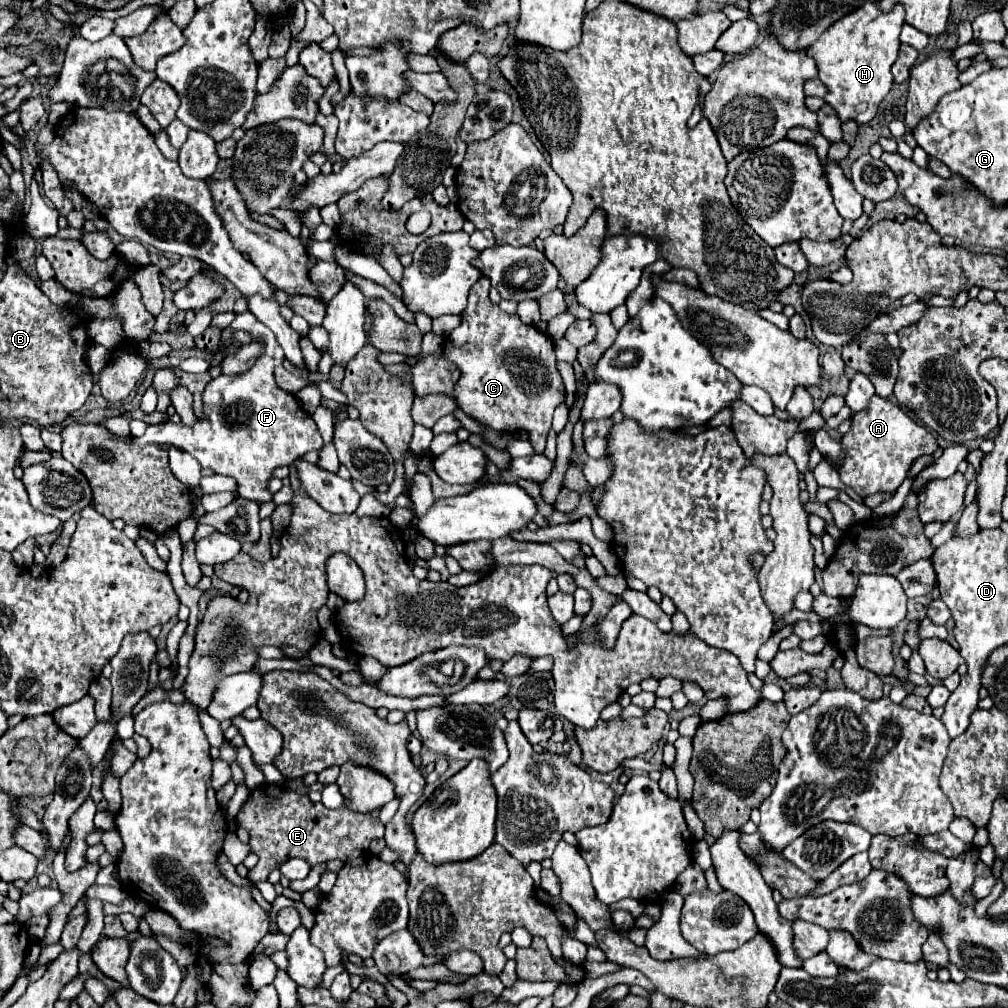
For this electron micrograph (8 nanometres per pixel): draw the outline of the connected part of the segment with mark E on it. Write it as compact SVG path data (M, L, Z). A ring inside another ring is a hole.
M263 784L251 790L249 800L237 814L237 826L249 832L249 846L259 856L259 864L249 870L249 880L267 880L273 868L279 868L287 858L303 858L311 866L325 864L327 860L357 858L369 850L371 840L383 838L383 824L371 822L369 818L341 810L329 810L321 802L311 802L309 796L291 792L283 786Z

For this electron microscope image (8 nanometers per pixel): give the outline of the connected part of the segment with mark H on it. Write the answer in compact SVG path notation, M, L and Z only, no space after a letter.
M865 2L855 12L831 24L819 40L807 48L807 54L817 62L819 80L829 88L825 102L837 110L841 122L853 118L859 124L867 124L875 118L881 100L889 94L893 84L891 66L899 54L903 22L903 6L897 4L891 12L883 12L877 2Z

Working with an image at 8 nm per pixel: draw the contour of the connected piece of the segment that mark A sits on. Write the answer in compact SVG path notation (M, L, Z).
M873 396L867 410L855 412L851 416L851 428L843 436L841 446L845 450L845 458L839 466L841 482L855 490L861 498L875 492L893 492L901 486L907 476L907 470L913 460L925 454L933 454L939 444L927 428L919 426L913 418L909 418L897 404L887 398Z

